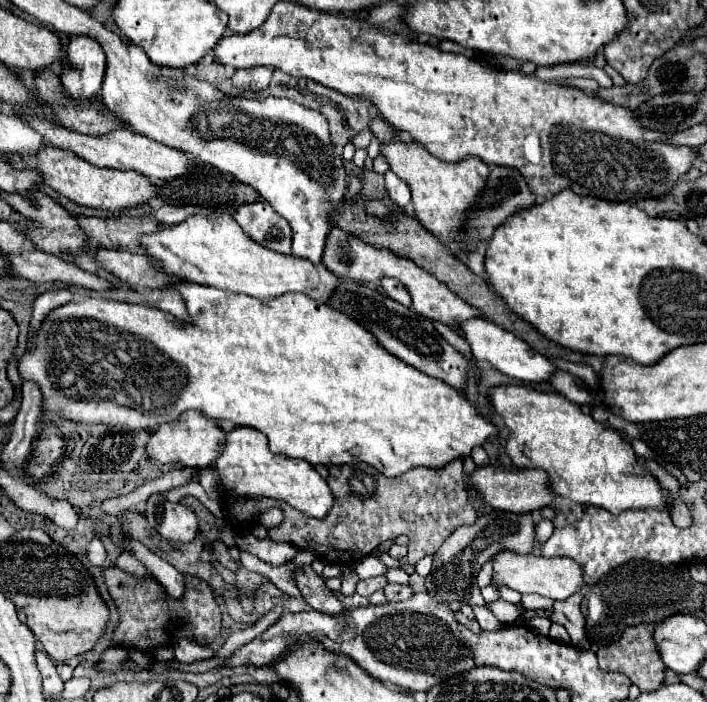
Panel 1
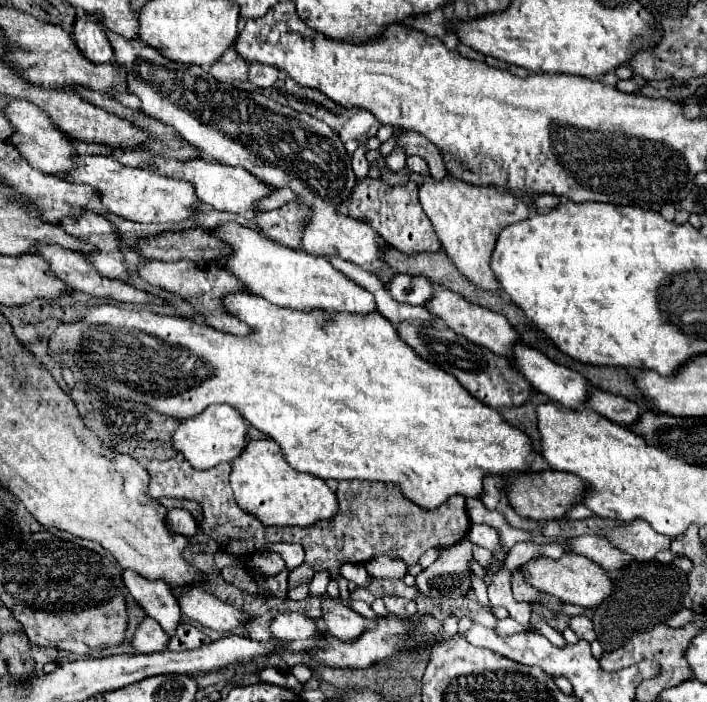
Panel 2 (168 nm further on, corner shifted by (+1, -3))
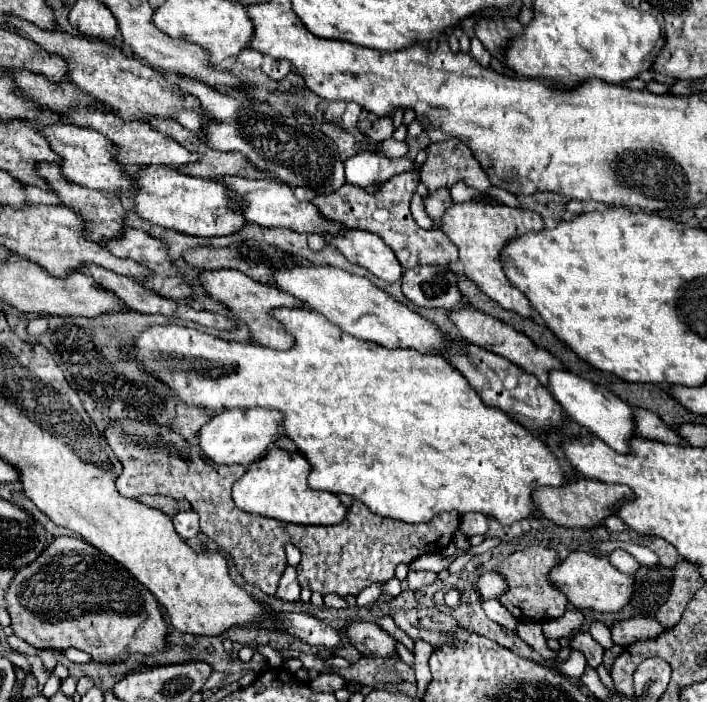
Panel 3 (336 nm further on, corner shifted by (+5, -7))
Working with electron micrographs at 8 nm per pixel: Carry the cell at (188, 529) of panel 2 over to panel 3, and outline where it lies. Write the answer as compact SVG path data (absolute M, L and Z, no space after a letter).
M188 510L188 512L178 512L174 518L174 528L176 532L180 534L180 538L188 540L188 538L194 538L198 536L200 532L200 526L198 526L198 514L194 510Z

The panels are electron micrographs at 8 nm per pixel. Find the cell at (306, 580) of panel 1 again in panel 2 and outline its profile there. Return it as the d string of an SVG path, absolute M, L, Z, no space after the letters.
M322 598L322 618L326 622L326 632L340 640L354 640L366 630L366 620L356 614L352 608L344 606L338 598Z

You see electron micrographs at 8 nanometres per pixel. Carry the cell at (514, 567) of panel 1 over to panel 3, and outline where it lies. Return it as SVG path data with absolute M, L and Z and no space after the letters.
M572 552L560 566L550 572L550 580L578 610L618 612L630 602L634 594L634 576L618 572L606 556L592 556L586 552Z

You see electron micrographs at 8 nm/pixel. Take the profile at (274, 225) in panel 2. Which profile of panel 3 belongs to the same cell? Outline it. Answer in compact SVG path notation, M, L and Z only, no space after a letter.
M408 170L386 180L380 192L374 196L360 186L344 184L342 188L338 188L338 192L332 192L330 196L318 196L312 202L320 208L320 212L326 218L334 222L342 222L348 228L360 228L378 234L394 250L396 258L404 268L414 268L422 264L454 264L458 258L458 248L444 236L444 232L440 228L422 230L412 218L410 200L418 184L420 184L420 172Z

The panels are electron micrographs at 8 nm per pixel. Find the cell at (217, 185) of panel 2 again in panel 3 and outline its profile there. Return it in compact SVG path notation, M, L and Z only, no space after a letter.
M224 176L220 178L220 182L224 182L232 194L236 194L236 198L242 198L244 206L244 216L246 220L250 220L252 224L260 224L266 228L290 228L294 232L316 232L316 234L330 234L330 236L338 236L342 230L342 224L330 224L328 220L322 220L322 214L318 212L318 208L308 202L308 200L298 200L294 196L294 190L288 184L282 184L278 180L250 180L250 178L238 178L238 176Z

